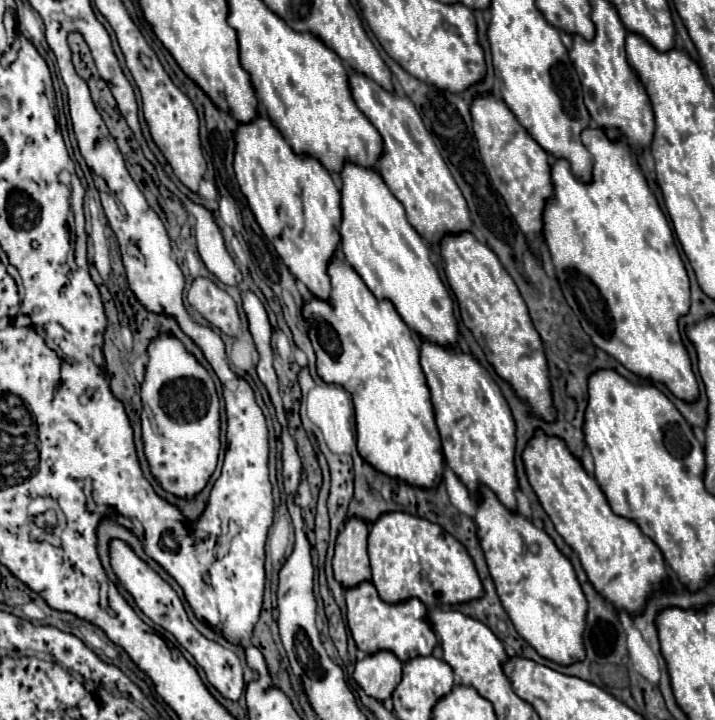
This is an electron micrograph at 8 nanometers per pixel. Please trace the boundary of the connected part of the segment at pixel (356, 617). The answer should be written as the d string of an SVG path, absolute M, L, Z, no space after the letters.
M360 582L358 586L346 588L346 606L348 606L348 628L352 632L352 638L356 646L366 652L378 652L378 650L390 650L394 652L402 662L416 658L416 656L428 656L432 654L432 648L436 646L436 636L428 624L426 618L426 606L418 598L408 598L404 602L384 602L372 582Z

